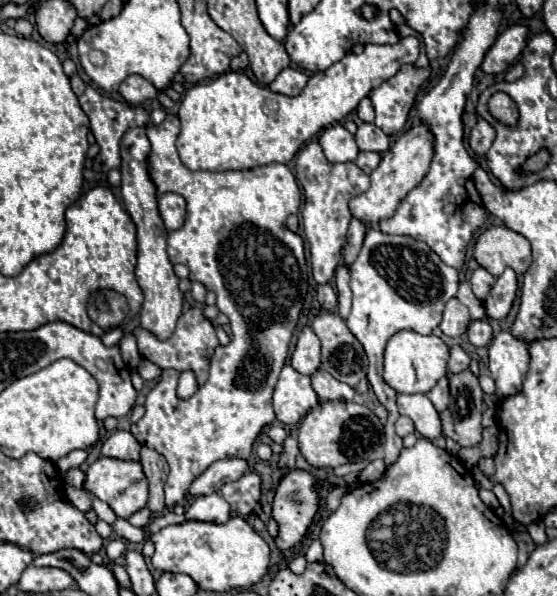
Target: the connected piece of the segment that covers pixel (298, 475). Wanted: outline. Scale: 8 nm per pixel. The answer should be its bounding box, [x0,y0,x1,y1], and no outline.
[272,469,320,551]

